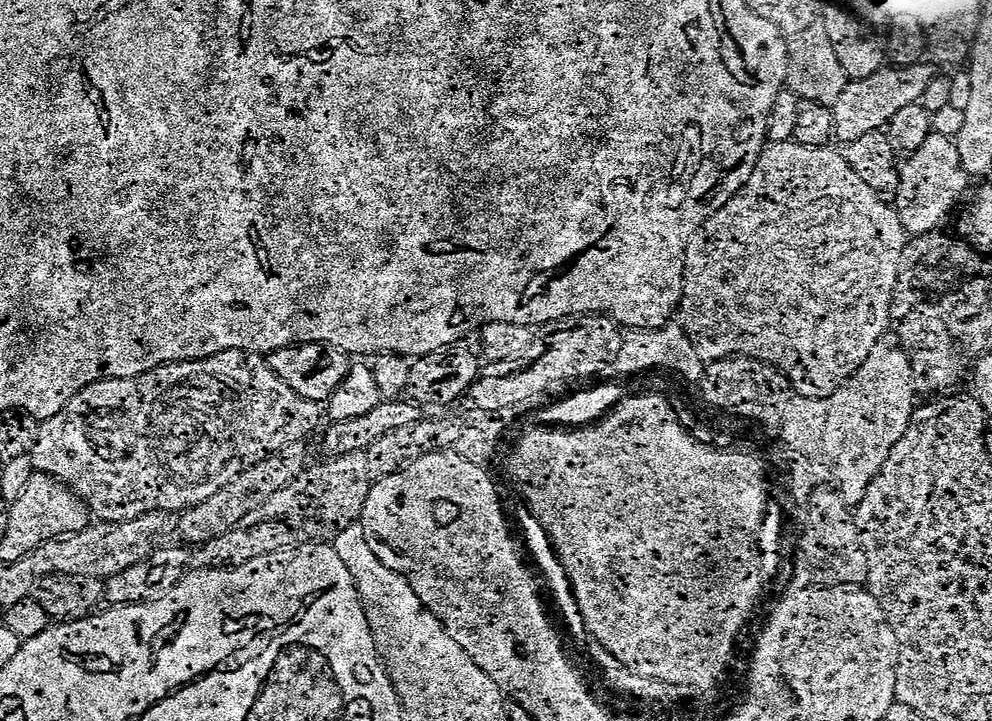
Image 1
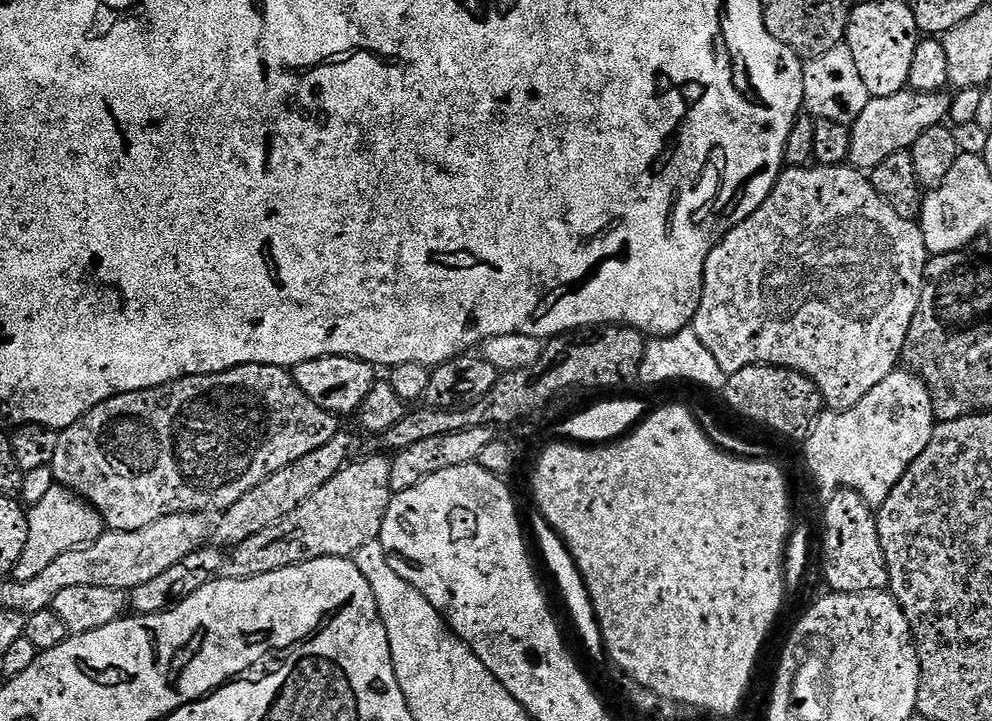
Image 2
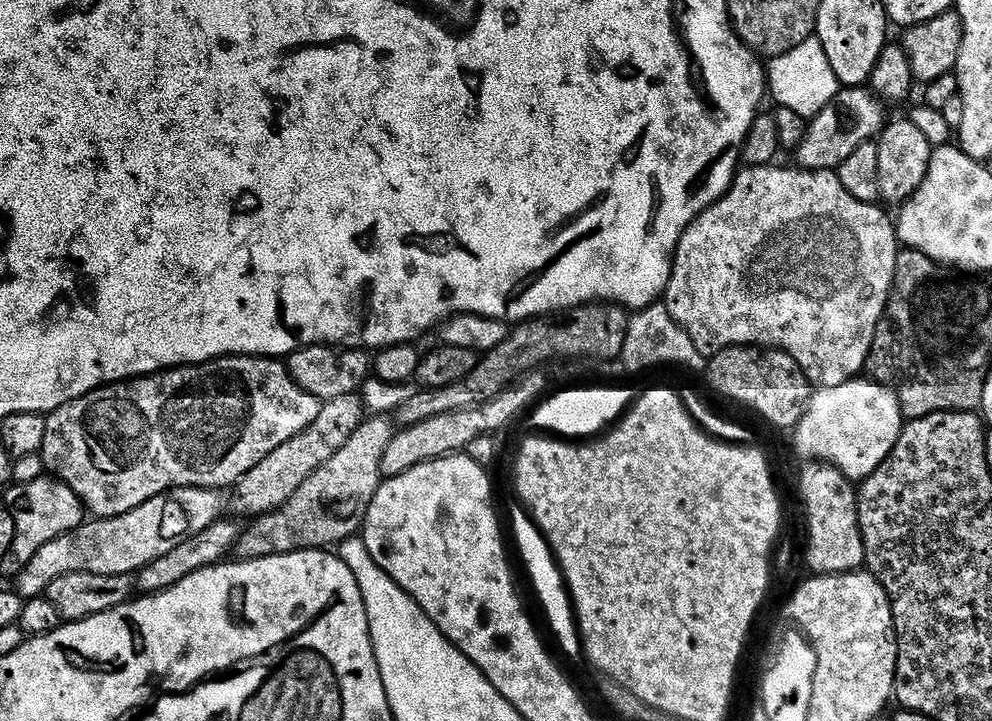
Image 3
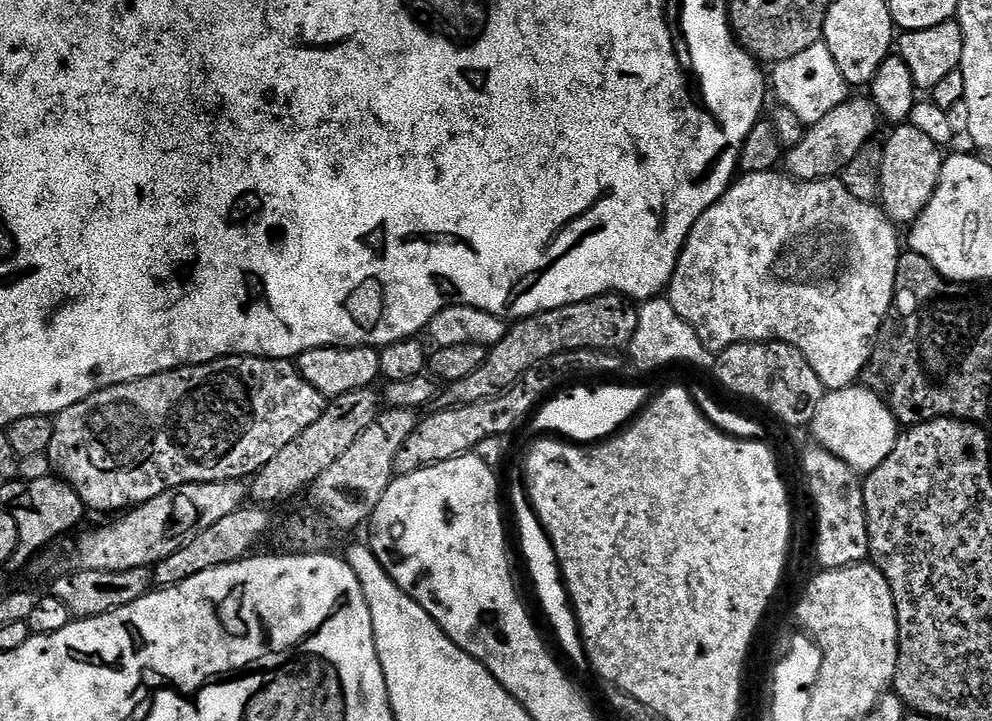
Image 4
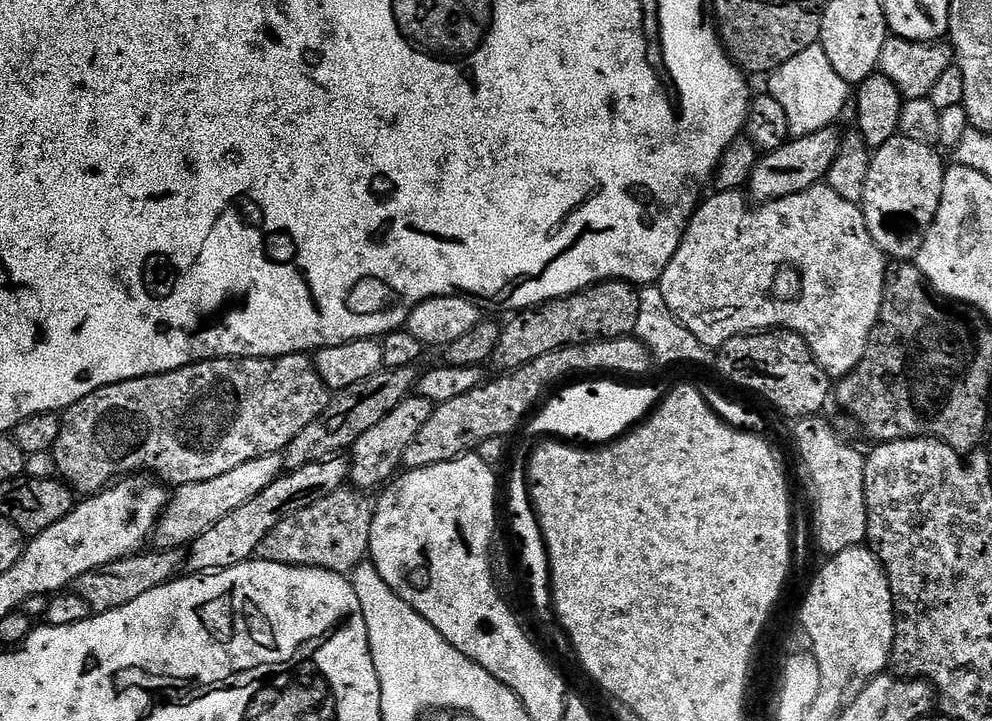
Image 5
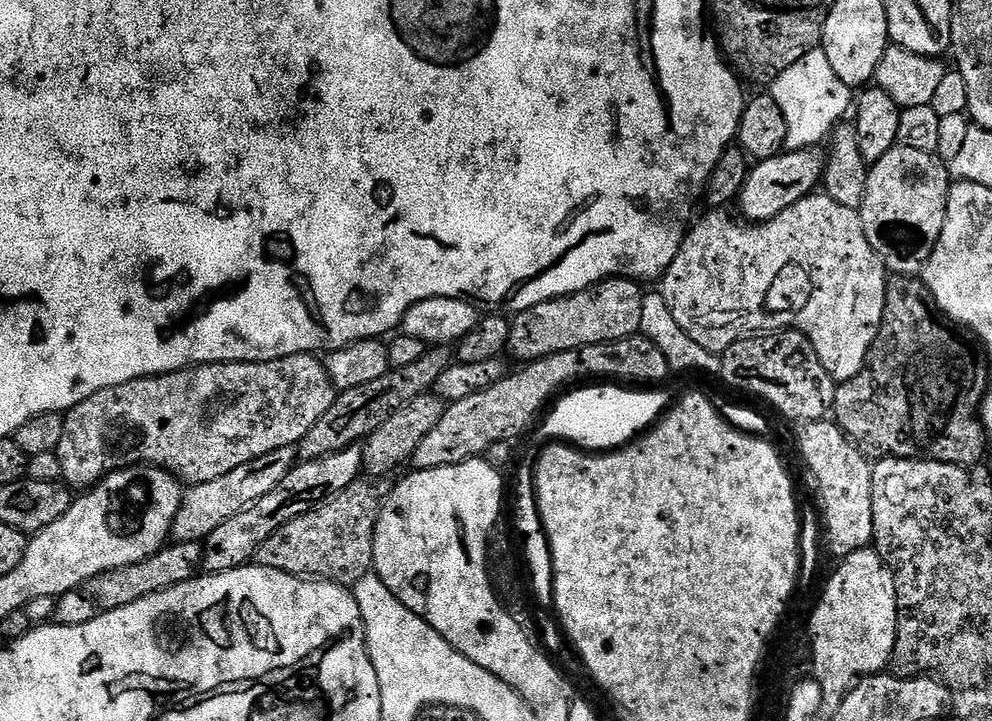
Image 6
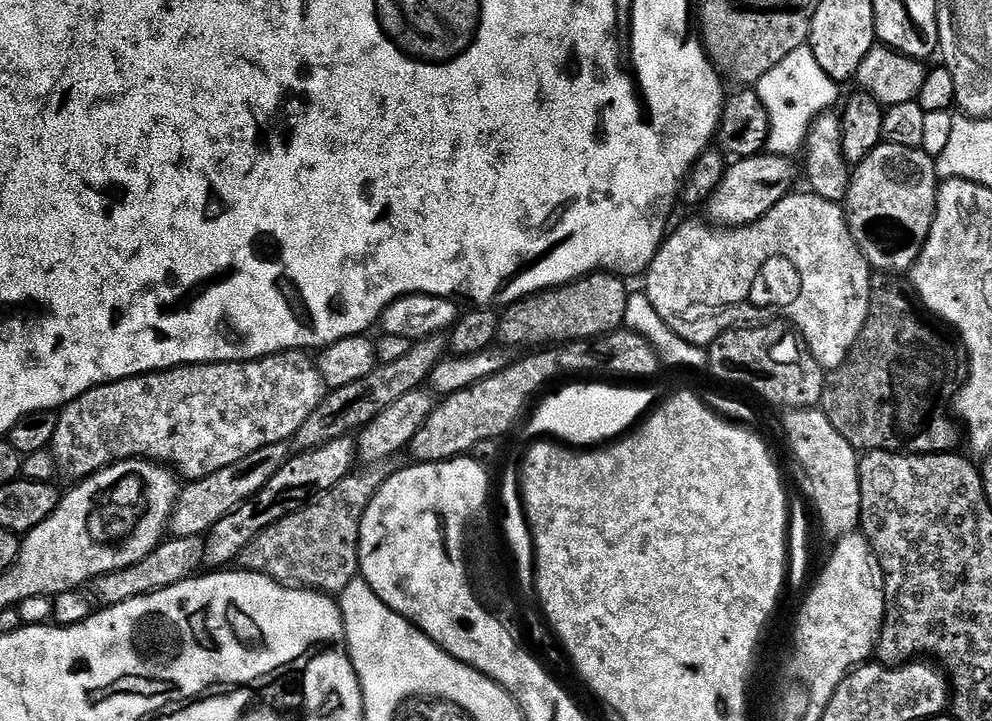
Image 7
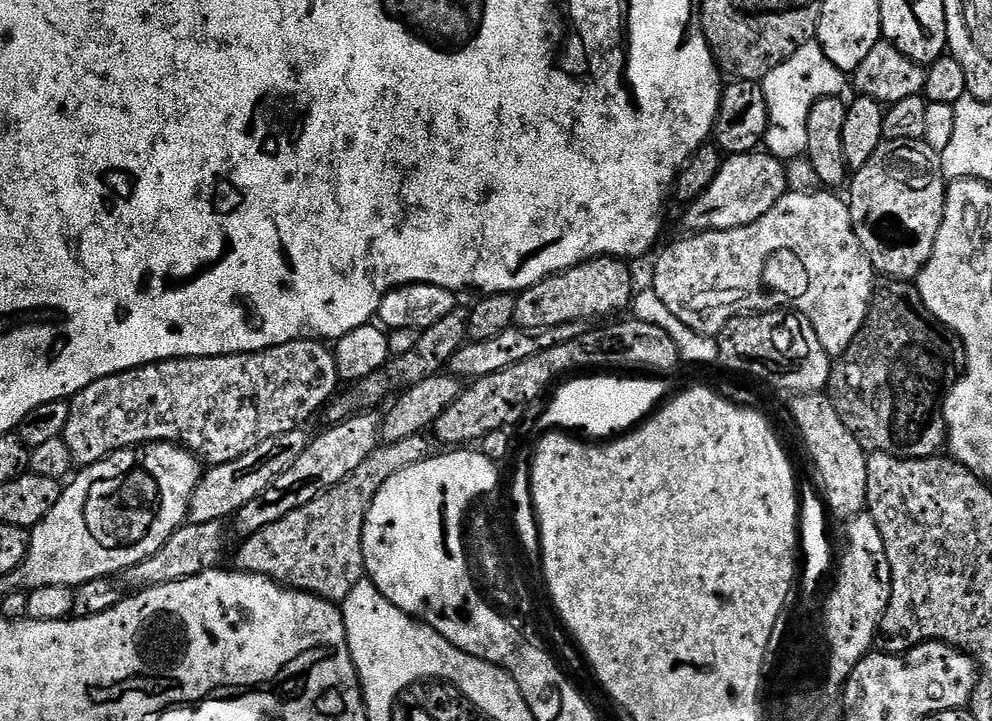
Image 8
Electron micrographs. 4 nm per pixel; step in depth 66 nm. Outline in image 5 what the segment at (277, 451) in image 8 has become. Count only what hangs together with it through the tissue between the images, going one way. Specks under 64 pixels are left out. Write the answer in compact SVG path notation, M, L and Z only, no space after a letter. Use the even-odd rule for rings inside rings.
M271 452L265 456L254 458L242 466L234 466L227 474L222 474L218 478L203 480L197 484L179 485L171 493L170 499L158 517L158 523L154 528L154 537L161 549L176 550L182 545L191 545L193 540L202 535L214 522L226 518L238 506L253 500L258 494L262 494L272 481L279 478L285 471L286 460L281 453Z

